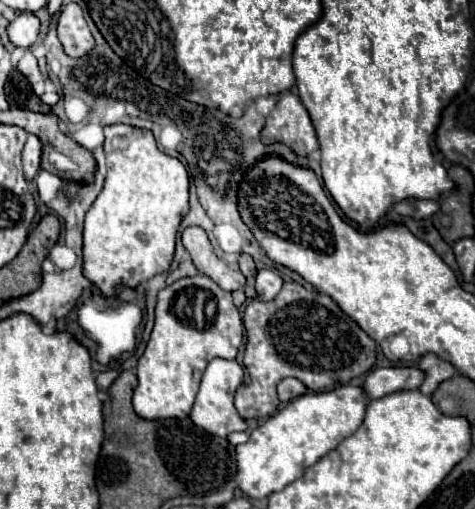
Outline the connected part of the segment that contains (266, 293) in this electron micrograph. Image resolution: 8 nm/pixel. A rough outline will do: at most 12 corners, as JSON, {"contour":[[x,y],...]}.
{"contour":[[271,271],[257,273],[257,297],[271,301],[281,291],[283,279]]}

